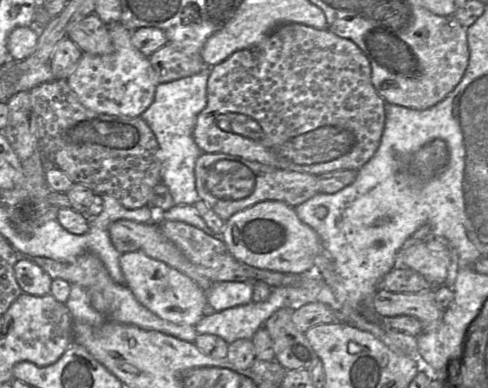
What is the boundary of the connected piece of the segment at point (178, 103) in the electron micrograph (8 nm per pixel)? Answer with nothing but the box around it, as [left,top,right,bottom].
[140,67,211,205]

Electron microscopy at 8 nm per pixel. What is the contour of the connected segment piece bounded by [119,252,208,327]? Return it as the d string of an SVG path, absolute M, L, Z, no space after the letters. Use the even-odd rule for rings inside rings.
M138 252L121 254L119 264L125 285L136 300L158 317L195 327L204 316L203 312L208 304L206 292L185 274Z

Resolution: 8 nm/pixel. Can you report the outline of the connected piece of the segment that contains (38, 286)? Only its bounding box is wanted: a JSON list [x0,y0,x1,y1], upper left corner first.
[14,260,52,296]

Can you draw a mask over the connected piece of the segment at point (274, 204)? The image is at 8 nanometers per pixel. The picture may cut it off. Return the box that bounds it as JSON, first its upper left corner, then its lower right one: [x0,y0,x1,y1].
[220,201,324,274]

